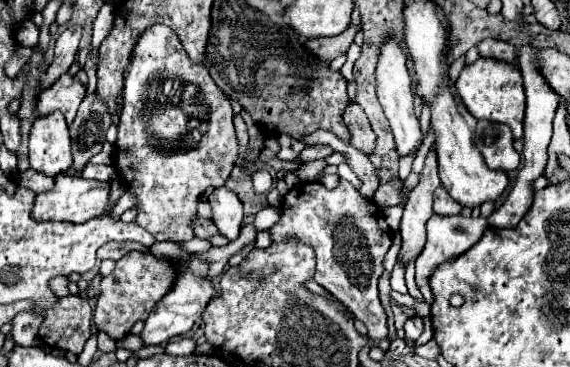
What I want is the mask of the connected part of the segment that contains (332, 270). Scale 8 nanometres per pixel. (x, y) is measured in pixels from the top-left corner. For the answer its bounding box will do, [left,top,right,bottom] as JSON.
[271,180,391,342]

